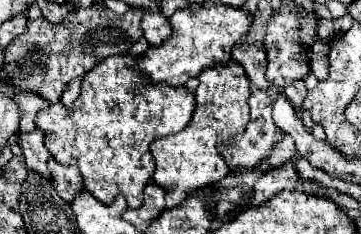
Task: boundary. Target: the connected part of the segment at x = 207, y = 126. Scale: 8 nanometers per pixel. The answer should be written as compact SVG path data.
M231 60L227 66L205 68L199 74L199 86L195 90L195 112L187 128L177 134L163 136L151 144L151 154L157 164L153 174L155 184L165 190L181 190L191 194L223 180L229 174L229 168L215 144L245 132L249 122L249 94L249 78L239 62Z

